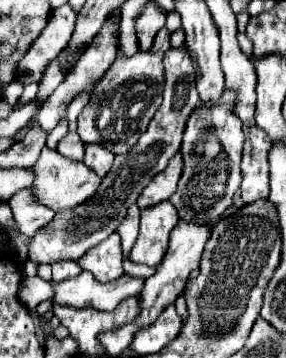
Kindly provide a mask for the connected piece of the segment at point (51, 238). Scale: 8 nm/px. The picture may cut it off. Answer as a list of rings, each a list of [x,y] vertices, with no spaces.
[[[187,47],[169,49],[163,55],[163,67],[165,67],[165,91],[163,91],[163,103],[159,105],[155,117],[151,119],[147,131],[139,137],[139,141],[123,155],[115,155],[113,167],[103,179],[97,193],[81,203],[79,207],[73,207],[69,211],[57,213],[51,225],[39,229],[35,237],[29,243],[29,259],[35,263],[55,263],[63,259],[77,261],[87,253],[87,249],[101,243],[105,237],[109,237],[119,221],[125,217],[129,205],[133,205],[151,181],[153,175],[163,171],[169,163],[169,159],[179,151],[181,137],[185,131],[187,117],[195,109],[195,101],[199,101],[199,93],[195,89],[195,61],[191,61],[191,53]]]

